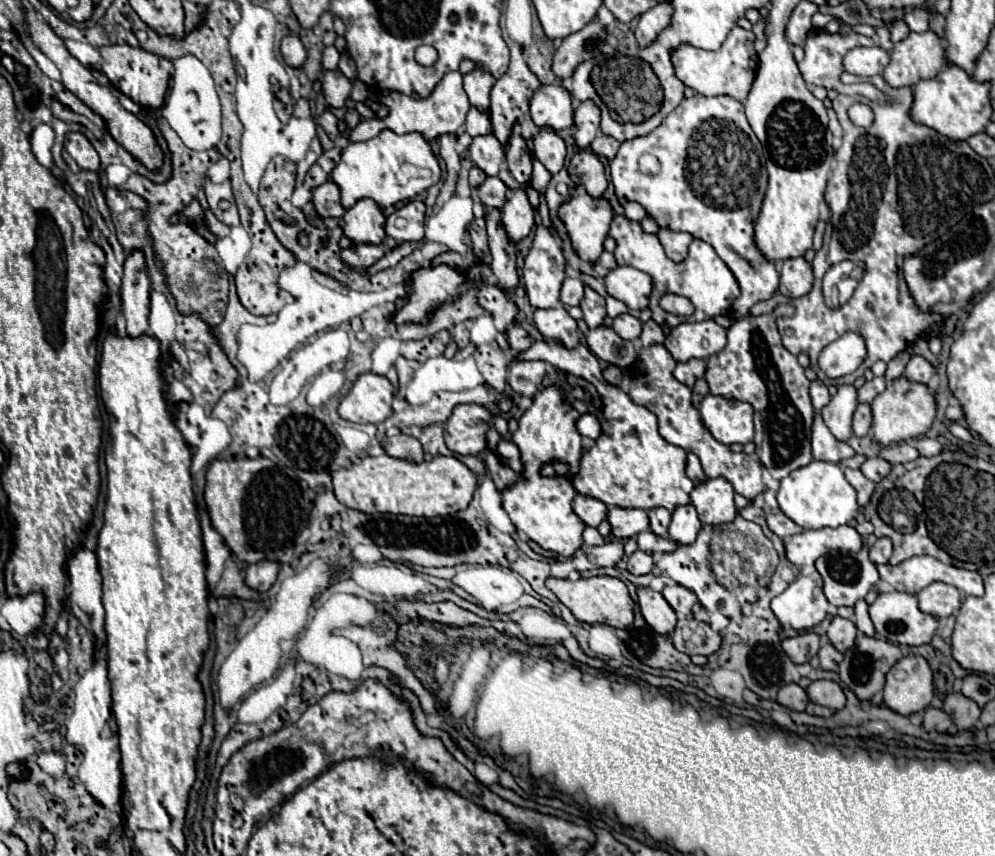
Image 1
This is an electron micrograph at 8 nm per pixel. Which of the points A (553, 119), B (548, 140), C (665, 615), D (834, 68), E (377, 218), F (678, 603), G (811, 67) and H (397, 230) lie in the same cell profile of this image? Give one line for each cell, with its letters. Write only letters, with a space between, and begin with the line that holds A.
A
B
C
D G
E
F
H

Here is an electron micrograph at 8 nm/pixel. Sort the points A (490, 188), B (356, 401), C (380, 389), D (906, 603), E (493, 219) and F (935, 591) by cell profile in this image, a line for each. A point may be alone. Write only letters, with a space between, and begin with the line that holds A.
A
B C
D
E
F

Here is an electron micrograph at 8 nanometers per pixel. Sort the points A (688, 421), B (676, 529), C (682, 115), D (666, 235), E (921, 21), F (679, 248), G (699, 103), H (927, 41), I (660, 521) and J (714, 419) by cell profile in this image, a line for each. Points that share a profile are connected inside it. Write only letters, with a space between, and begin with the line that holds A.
A
B
C G
D F
E
H
I
J

